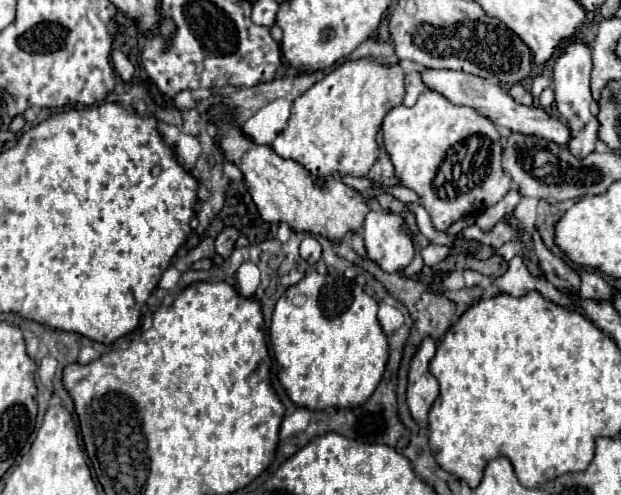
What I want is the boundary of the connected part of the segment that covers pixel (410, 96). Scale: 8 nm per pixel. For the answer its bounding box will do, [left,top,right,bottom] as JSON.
[403,68,425,106]

